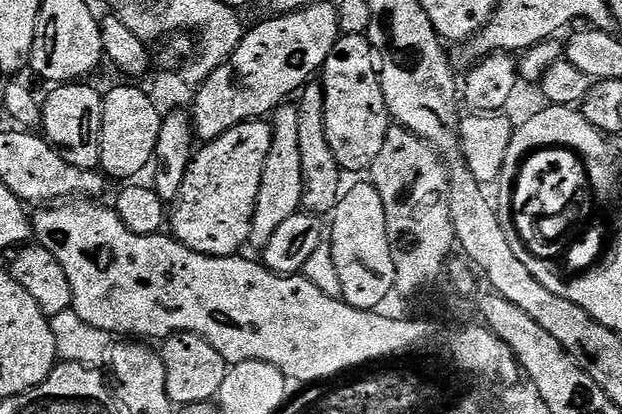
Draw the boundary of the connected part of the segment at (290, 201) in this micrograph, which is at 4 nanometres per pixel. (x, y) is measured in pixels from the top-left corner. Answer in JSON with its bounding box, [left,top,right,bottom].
[250,105,301,248]

